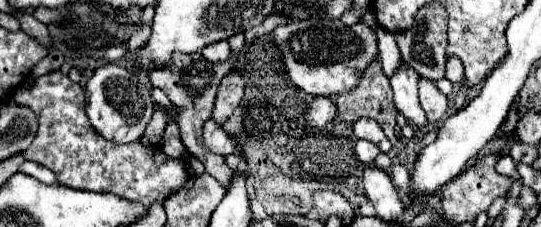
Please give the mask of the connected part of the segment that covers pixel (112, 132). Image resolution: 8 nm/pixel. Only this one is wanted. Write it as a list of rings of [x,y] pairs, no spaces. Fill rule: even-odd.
[[[102,63],[94,69],[86,83],[86,113],[92,127],[108,141],[132,143],[138,141],[154,113],[150,89],[136,73],[116,63]]]

